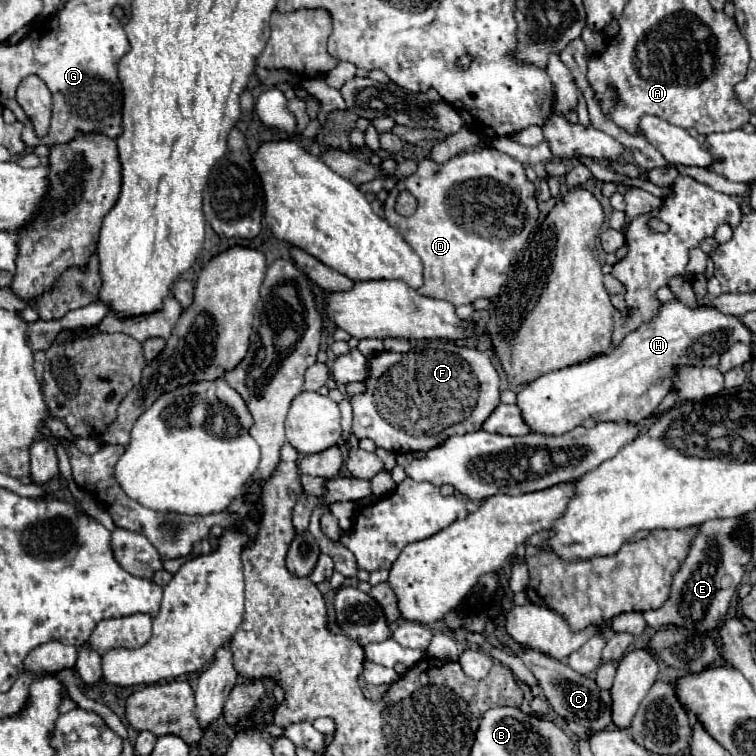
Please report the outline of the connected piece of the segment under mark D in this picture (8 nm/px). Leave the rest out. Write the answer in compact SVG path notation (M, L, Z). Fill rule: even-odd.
M496 149L462 153L444 165L438 165L432 159L422 159L416 173L398 181L384 203L386 221L402 233L406 243L424 263L424 285L418 293L432 299L450 301L452 305L470 305L474 299L498 296L505 286L508 271L512 269L514 255L518 255L528 241L530 231L536 227L538 205L534 193L534 183L526 177L524 165ZM402 191L410 191L418 201L418 207L410 217L402 217L394 209L394 203Z

